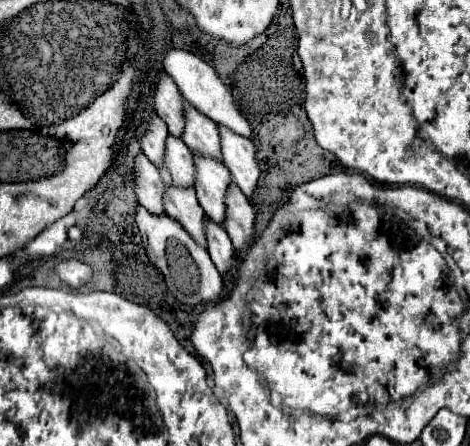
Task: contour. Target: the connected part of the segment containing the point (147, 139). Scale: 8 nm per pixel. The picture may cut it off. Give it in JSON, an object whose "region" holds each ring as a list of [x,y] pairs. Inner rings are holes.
{"region":[[[152,117],[146,135],[142,137],[142,151],[144,155],[158,167],[164,167],[164,147],[168,139],[168,127],[160,117]]]}

